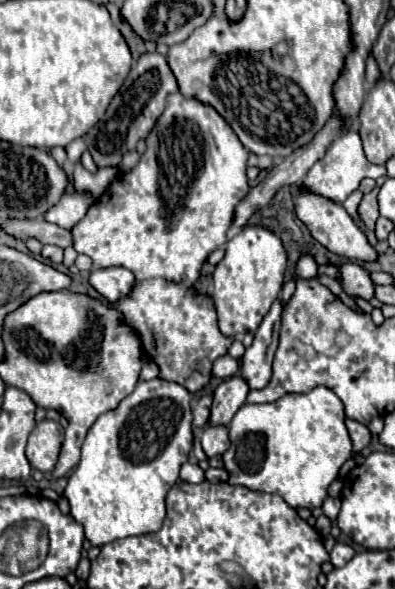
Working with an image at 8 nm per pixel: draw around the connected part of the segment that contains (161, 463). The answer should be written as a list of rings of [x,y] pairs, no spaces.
[[[161,378],[139,382],[137,388],[127,398],[123,398],[117,408],[97,418],[83,442],[81,460],[71,472],[65,488],[71,516],[85,528],[85,538],[93,546],[105,546],[127,536],[141,536],[161,528],[161,520],[165,518],[165,496],[169,488],[179,480],[179,468],[189,460],[193,450],[191,428],[191,394],[181,384],[173,384]]]

